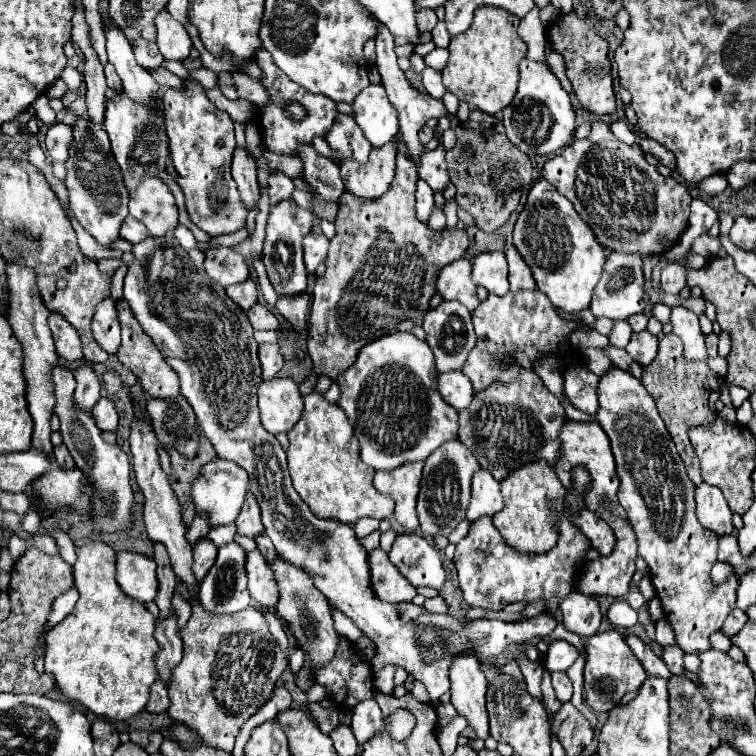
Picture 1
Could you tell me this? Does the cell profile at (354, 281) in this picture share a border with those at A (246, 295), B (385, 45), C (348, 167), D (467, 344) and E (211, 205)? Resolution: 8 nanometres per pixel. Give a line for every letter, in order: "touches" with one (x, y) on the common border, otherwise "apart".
A: apart
B: touches (412, 160)
C: touches (385, 192)
D: touches (424, 317)
E: apart

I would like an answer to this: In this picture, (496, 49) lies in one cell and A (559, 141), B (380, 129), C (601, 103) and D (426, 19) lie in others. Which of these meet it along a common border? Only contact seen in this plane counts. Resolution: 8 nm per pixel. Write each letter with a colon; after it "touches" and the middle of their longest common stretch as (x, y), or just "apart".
A: touches (517, 84)
B: apart
C: apart
D: apart

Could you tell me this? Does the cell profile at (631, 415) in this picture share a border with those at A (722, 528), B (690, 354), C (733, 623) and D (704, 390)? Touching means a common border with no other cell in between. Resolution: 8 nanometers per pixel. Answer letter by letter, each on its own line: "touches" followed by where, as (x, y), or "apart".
A: touches (698, 519)
B: apart
C: touches (726, 618)
D: touches (667, 431)

